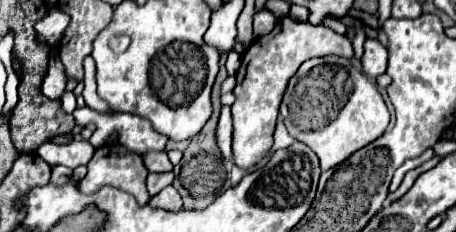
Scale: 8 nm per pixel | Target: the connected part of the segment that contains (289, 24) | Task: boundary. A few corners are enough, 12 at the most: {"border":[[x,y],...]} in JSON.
{"border":[[289,16],[241,58],[233,156],[273,146],[287,82],[317,56],[353,58],[347,36]]}

